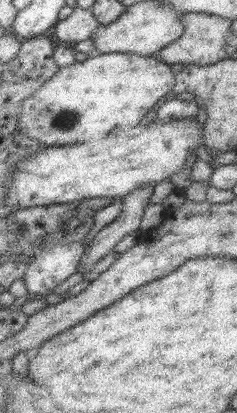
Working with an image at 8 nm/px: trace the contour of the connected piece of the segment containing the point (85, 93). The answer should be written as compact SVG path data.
M109 53L90 54L85 61L59 69L53 79L24 102L19 131L48 146L75 145L105 137L115 127L137 125L155 107L155 101L169 96L174 86L173 71L153 57Z

